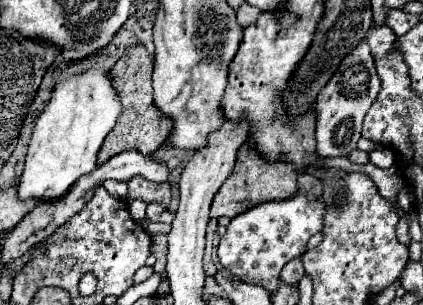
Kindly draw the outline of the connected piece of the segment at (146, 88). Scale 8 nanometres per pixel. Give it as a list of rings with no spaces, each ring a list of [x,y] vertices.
[[[144,44],[128,46],[122,58],[112,68],[112,78],[116,84],[116,90],[122,100],[122,114],[114,126],[114,130],[106,136],[100,152],[98,152],[98,164],[106,162],[114,154],[122,150],[140,150],[142,154],[152,154],[158,146],[162,146],[170,132],[172,132],[172,118],[166,114],[162,116],[160,110],[156,110],[154,98],[152,98],[152,72],[154,72],[154,56],[148,54]]]

